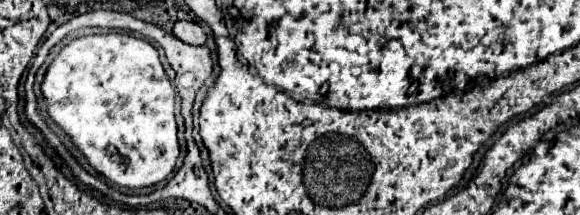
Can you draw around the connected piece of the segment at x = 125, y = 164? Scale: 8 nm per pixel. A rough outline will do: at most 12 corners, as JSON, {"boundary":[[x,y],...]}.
{"boundary":[[74,39],[40,89],[106,181],[168,179],[176,91],[148,41]]}

